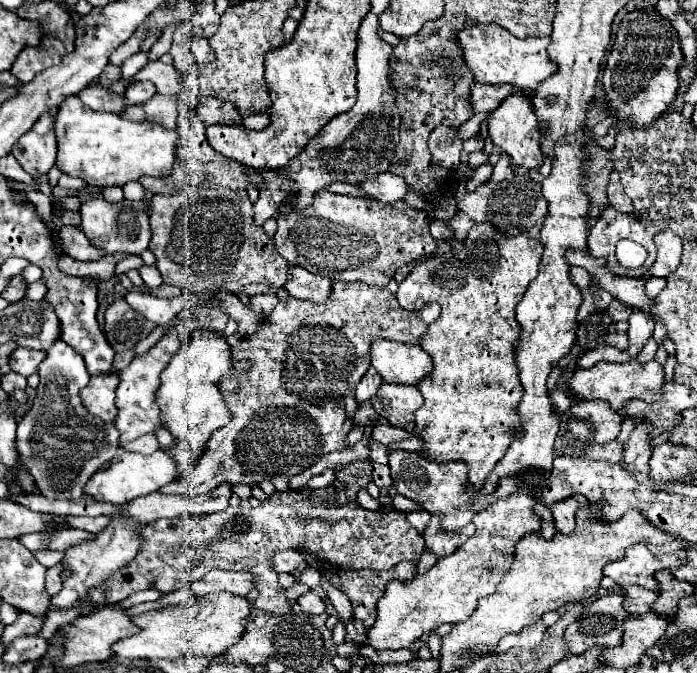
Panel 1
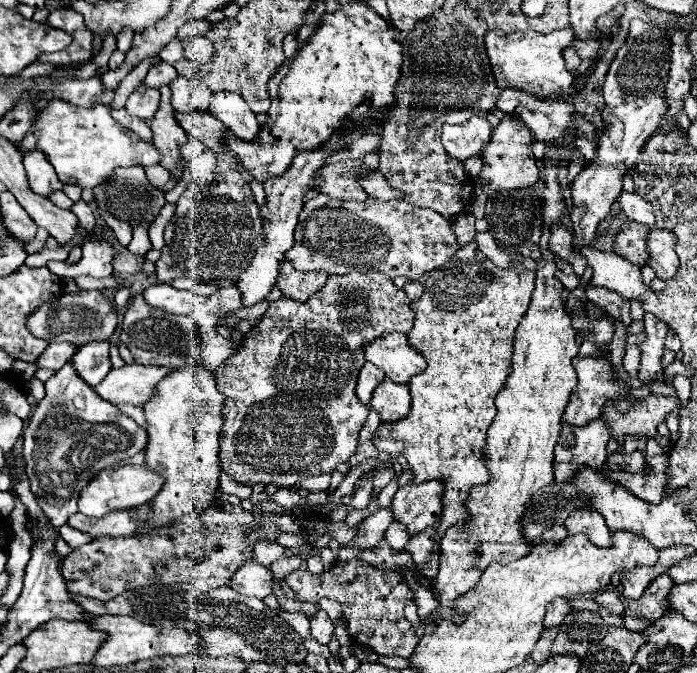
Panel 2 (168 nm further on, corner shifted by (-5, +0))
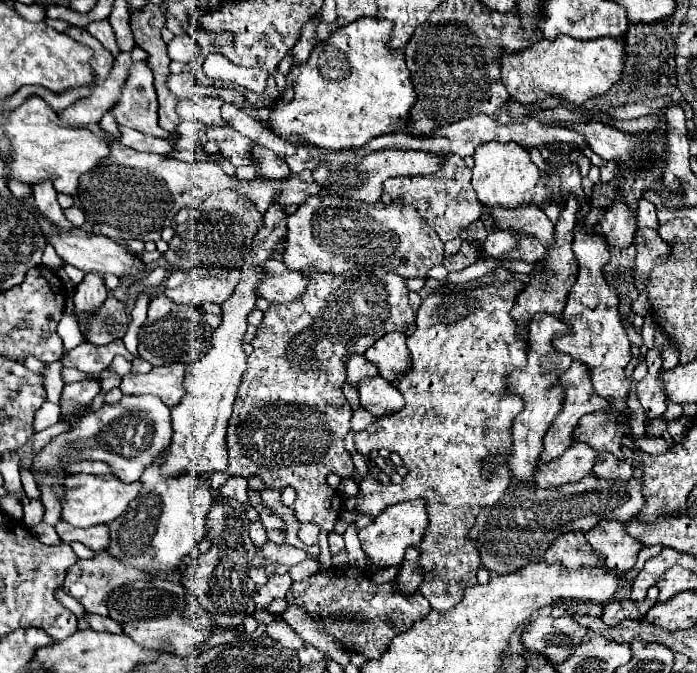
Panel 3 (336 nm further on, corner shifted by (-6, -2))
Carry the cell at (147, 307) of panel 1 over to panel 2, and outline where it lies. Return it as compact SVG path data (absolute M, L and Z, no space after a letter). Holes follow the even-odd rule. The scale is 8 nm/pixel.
M152 285L144 291L144 297L150 305L166 313L192 317L204 333L214 331L226 313L234 313L242 307L240 293L234 293L230 287L220 287L210 297L198 297L194 291L180 291L172 285Z

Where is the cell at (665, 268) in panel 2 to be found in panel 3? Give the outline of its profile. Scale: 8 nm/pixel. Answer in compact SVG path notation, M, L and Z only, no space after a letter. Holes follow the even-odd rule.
M637 229L635 233L637 259L635 259L635 287L639 293L645 291L649 273L657 259L671 255L671 247L661 239L657 229Z

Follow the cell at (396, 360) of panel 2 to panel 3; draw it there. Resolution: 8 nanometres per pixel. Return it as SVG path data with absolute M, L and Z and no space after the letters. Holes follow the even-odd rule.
M387 333L365 351L365 357L379 367L379 375L397 383L411 369L411 355L403 333Z

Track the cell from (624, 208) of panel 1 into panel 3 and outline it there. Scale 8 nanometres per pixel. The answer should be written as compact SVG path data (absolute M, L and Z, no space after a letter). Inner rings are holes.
M639 199L637 205L637 229L641 227L651 227L651 229L659 229L659 221L657 221L657 209L651 201L647 199Z

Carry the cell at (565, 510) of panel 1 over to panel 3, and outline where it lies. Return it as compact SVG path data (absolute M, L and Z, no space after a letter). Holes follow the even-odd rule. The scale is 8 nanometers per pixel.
M599 521L595 529L583 533L585 541L595 549L601 561L609 569L629 571L637 561L637 553L643 543L635 541L627 535L625 525L621 521Z

